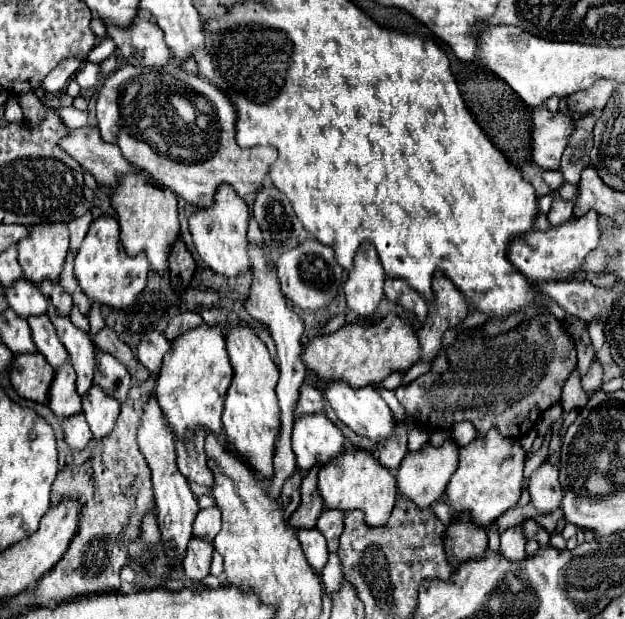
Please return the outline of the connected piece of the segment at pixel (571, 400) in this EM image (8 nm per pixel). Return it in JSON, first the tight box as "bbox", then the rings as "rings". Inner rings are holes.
{"bbox":[562,370,600,412],"rings":[[[578,370],[572,372],[572,376],[568,378],[566,386],[564,386],[564,398],[562,398],[562,404],[564,404],[564,410],[570,412],[574,406],[584,406],[600,388],[592,390],[592,392],[586,392],[580,384],[580,376],[578,376]]]}

